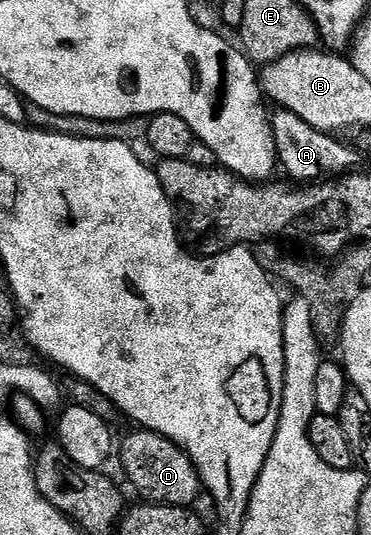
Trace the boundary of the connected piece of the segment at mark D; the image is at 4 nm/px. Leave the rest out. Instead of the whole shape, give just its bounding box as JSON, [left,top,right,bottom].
[119,430,203,508]

